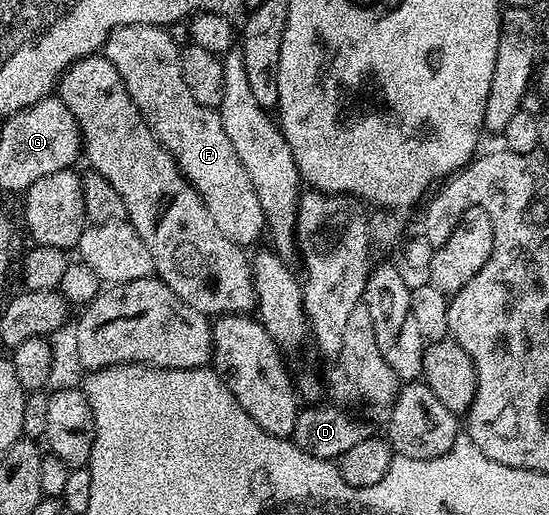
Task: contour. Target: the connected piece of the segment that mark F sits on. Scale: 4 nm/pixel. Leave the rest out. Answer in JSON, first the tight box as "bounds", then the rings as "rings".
{"bounds":[103,24,266,246],"rings":[[[160,24],[113,28],[105,37],[103,55],[119,70],[127,94],[131,94],[150,130],[157,135],[157,141],[172,154],[179,170],[191,182],[199,198],[203,198],[207,210],[211,210],[215,226],[219,226],[231,242],[242,246],[255,243],[266,231],[263,206],[259,206],[255,186],[251,186],[251,178],[247,178],[247,170],[223,130],[219,112],[199,106],[187,82],[183,82],[181,48],[173,40],[170,29]]]}

